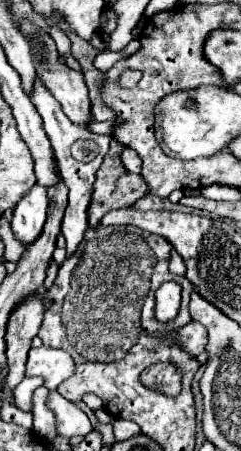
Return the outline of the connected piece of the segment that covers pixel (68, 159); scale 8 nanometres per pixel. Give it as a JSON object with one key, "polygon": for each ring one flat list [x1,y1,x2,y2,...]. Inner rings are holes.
{"polygon":[[35,77,33,81,33,93,31,93,31,101,37,107,39,115,43,117,43,129,47,133,47,137,51,139,53,151,55,151,55,159,57,159,57,169,59,175,63,179,63,183,69,189,69,203,65,209,65,219,63,219,63,227,61,233,67,239,67,255,75,253,77,245,83,239,85,229,89,227,87,223,87,207,91,203,91,193,93,193,93,181,95,181,95,173,103,163,105,153,109,151,109,141,111,137,105,135,97,135,91,133,89,129,83,129,79,125,73,125,67,115,63,113,59,101,55,101,55,97,51,97,49,89,45,89,43,81,39,77]]}

